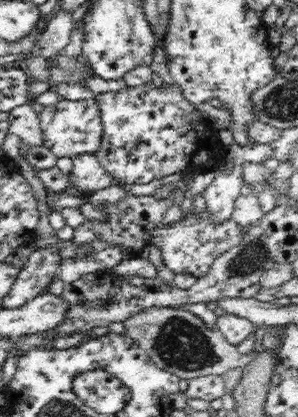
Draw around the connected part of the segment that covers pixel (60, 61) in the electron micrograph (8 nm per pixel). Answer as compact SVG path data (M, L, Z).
M58 53L54 58L46 58L44 60L44 67L46 67L46 71L48 71L48 84L49 88L54 90L59 90L60 85L80 85L84 86L84 82L88 80L88 78L92 78L95 72L90 63L86 61L86 58L83 56L67 56L66 54Z

